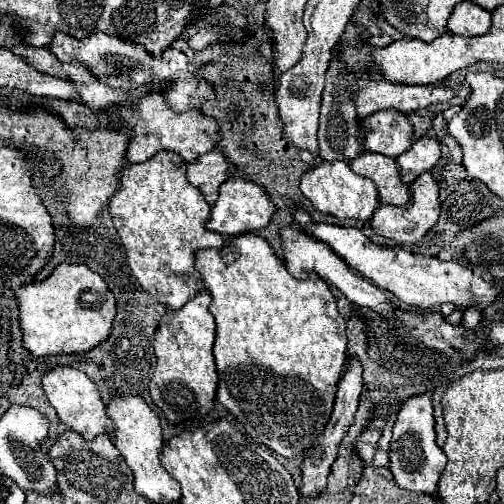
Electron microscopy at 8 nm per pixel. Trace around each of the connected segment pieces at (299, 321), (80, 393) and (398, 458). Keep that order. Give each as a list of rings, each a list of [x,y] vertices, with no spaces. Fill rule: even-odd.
[[[241,234],[221,250],[205,248],[195,256],[195,268],[201,272],[213,298],[209,310],[217,322],[217,338],[213,346],[219,370],[217,402],[245,426],[255,442],[269,446],[287,460],[301,458],[327,424],[337,394],[335,384],[339,382],[347,360],[345,322],[337,312],[327,282],[317,274],[311,274],[307,280],[295,280],[267,240],[255,234]]]
[[[55,366],[53,370],[49,370],[43,376],[43,390],[45,390],[45,396],[49,398],[49,402],[53,404],[53,408],[57,410],[59,420],[65,426],[69,426],[71,430],[79,432],[85,440],[97,438],[99,434],[113,434],[115,432],[115,424],[107,416],[107,408],[101,400],[99,388],[85,372],[69,368],[69,366]]]
[[[423,392],[407,398],[401,404],[397,420],[393,424],[391,438],[391,462],[389,468],[395,476],[395,482],[405,490],[437,494],[437,480],[447,464],[443,450],[435,444],[435,418],[433,418],[433,394]]]

